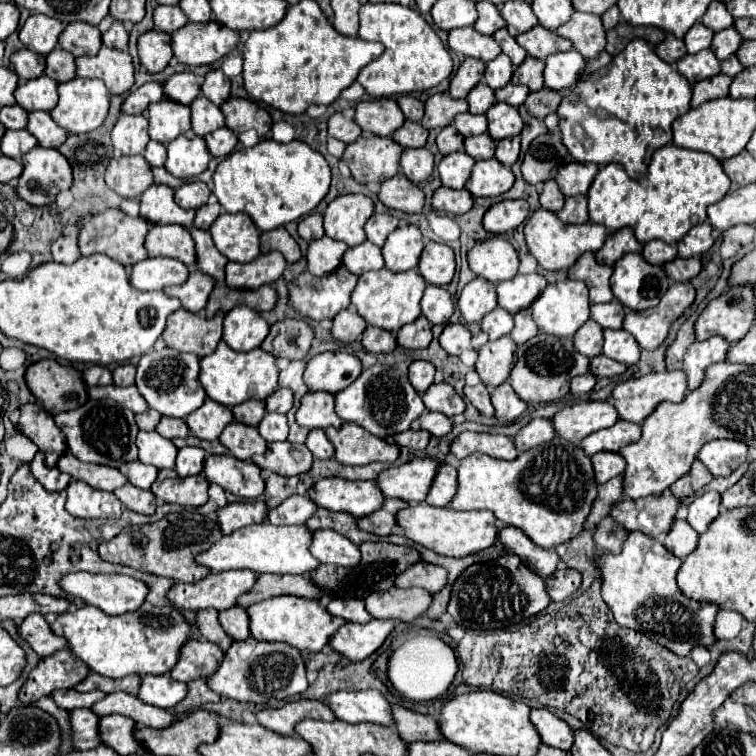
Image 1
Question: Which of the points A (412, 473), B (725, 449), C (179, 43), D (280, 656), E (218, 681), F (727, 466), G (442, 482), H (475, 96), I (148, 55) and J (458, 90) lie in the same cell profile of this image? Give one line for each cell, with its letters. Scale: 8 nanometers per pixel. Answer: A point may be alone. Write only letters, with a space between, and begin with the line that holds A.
A
B F
C
D E
G
H
I
J

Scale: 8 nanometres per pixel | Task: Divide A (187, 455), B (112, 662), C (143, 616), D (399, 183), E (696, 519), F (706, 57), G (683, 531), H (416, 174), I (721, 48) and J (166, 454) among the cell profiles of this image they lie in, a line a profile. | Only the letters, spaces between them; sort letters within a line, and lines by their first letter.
A
B C
D
E
F
G
H
I
J

